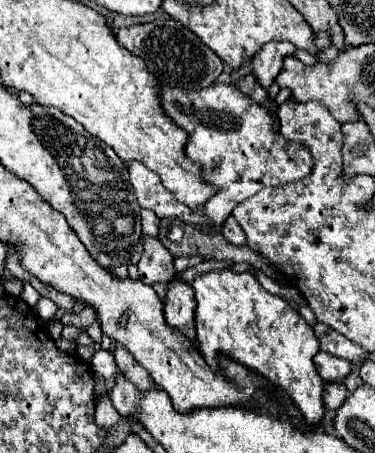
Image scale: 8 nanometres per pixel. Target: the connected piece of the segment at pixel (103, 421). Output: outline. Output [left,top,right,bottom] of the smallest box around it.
[96,392,120,428]

